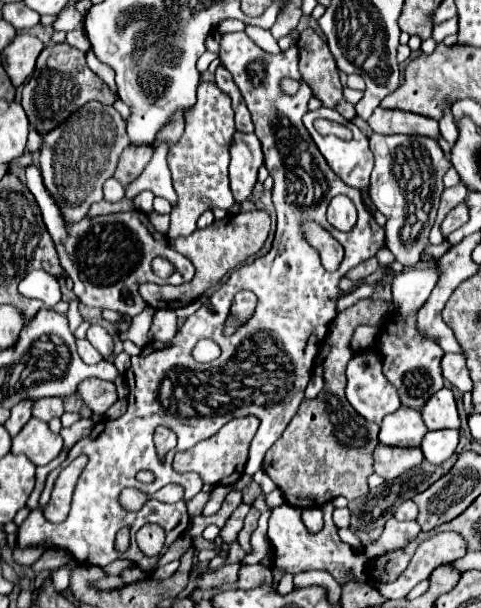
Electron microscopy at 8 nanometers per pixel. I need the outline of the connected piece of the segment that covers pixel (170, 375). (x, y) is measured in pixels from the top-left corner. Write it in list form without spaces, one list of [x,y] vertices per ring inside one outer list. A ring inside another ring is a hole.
[[[244,31],[226,33],[220,41],[220,61],[230,71],[234,83],[238,85],[246,101],[246,107],[252,113],[254,133],[260,139],[264,151],[264,165],[274,179],[272,203],[276,207],[278,217],[274,251],[254,259],[254,263],[248,263],[240,267],[236,273],[232,273],[230,279],[218,291],[212,293],[208,305],[202,305],[198,313],[184,321],[172,343],[152,341],[142,349],[138,357],[132,357],[132,369],[128,379],[132,381],[128,411],[116,421],[104,423],[102,419],[100,423],[96,423],[92,433],[80,439],[70,449],[68,459],[58,469],[48,473],[44,491],[40,495],[40,507],[32,511],[18,529],[20,547],[48,543],[48,547],[60,547],[70,551],[82,565],[98,567],[104,567],[118,557],[128,557],[138,565],[138,569],[152,573],[160,557],[146,557],[144,553],[140,553],[134,533],[146,523],[156,523],[166,529],[164,549],[168,549],[172,541],[176,541],[188,527],[190,517],[186,513],[186,501],[200,493],[204,485],[196,473],[178,473],[173,470],[174,453],[190,449],[202,439],[216,435],[220,427],[226,425],[232,417],[256,415],[262,425],[251,442],[244,473],[254,475],[262,469],[264,453],[284,433],[304,397],[304,387],[310,381],[312,365],[318,355],[318,343],[322,343],[322,339],[326,337],[328,323],[332,323],[332,319],[336,317],[334,299],[338,297],[338,293],[342,293],[338,289],[338,281],[360,261],[374,257],[376,251],[384,247],[384,229],[376,225],[372,213],[364,207],[358,189],[348,187],[344,181],[340,181],[338,175],[334,175],[334,171],[326,165],[326,159],[314,145],[310,133],[302,125],[302,117],[308,111],[308,101],[312,97],[312,89],[306,83],[302,83],[302,75],[298,71],[298,49],[290,47],[284,53],[270,55],[262,51]],[[284,77],[300,81],[302,87],[294,97],[280,93],[278,83]],[[340,193],[348,195],[358,209],[358,225],[348,233],[334,229],[326,221],[326,207],[330,199]],[[306,217],[318,221],[344,247],[344,259],[338,271],[324,271],[318,251],[310,249],[310,245],[306,243],[300,231],[300,223]],[[244,289],[256,293],[256,313],[234,335],[224,337],[224,321],[230,315],[232,299],[238,291]],[[204,337],[216,341],[222,349],[220,359],[206,365],[192,359],[192,349],[196,341]],[[158,425],[172,429],[178,437],[178,445],[166,455],[164,463],[156,459],[156,447],[152,443],[152,435]],[[82,453],[88,455],[88,465],[76,483],[70,513],[66,521],[54,525],[44,519],[42,507],[50,499],[50,491],[58,473]],[[142,469],[154,473],[152,483],[140,483],[136,479],[136,473]],[[168,483],[178,483],[184,487],[184,499],[178,505],[168,505],[150,499],[140,511],[132,513],[124,511],[118,503],[118,495],[126,487],[134,487],[144,493],[156,493]],[[124,525],[132,527],[130,547],[124,553],[112,551],[116,531]]]

